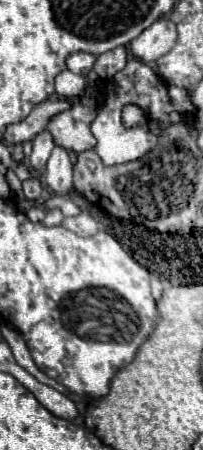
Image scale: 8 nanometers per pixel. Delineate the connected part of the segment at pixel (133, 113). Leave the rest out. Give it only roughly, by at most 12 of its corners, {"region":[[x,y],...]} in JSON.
{"region":[[129,104],[123,108],[125,126],[145,126],[141,108]]}

